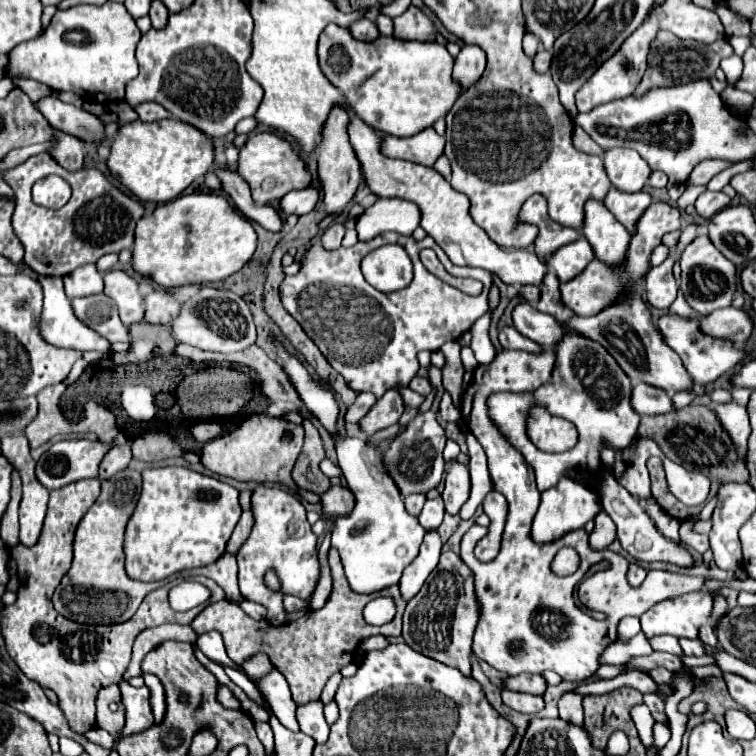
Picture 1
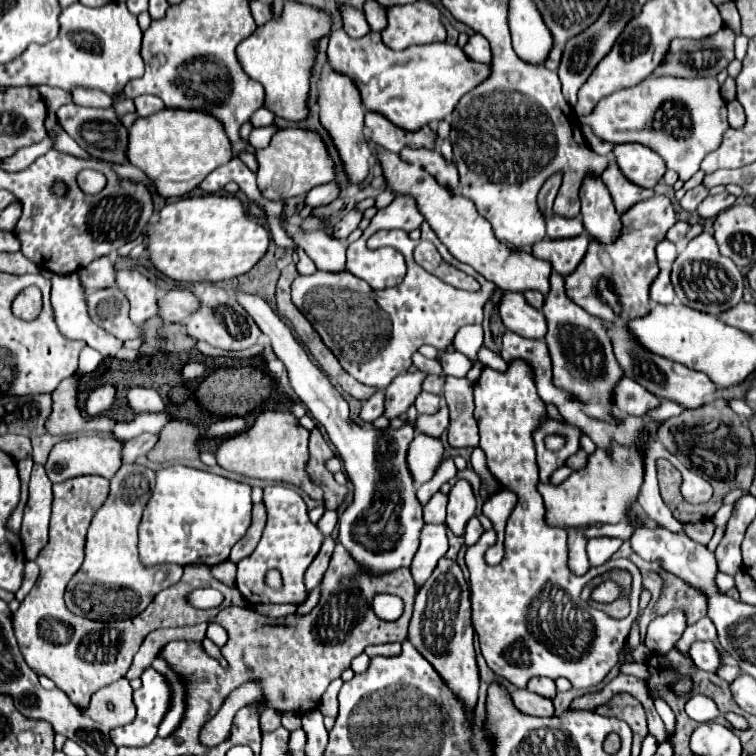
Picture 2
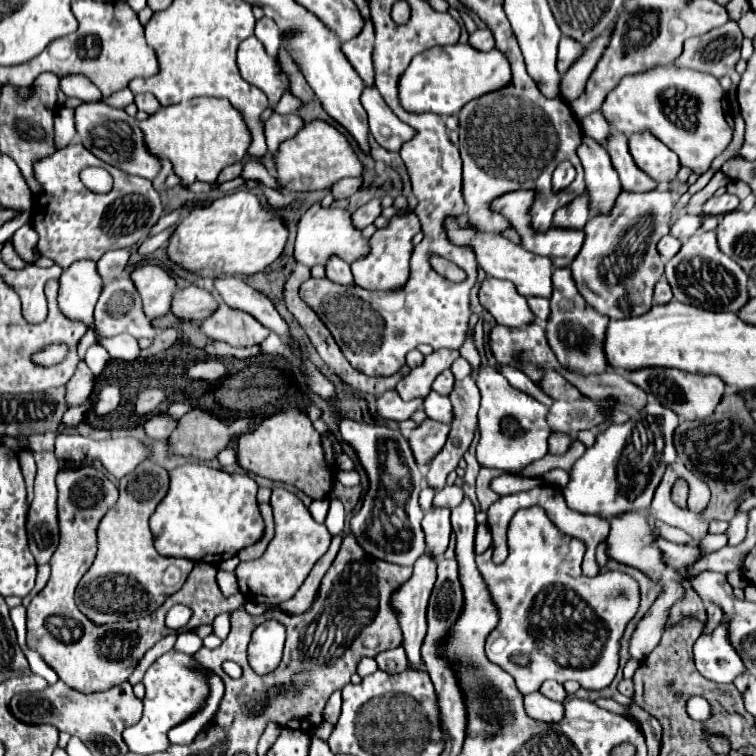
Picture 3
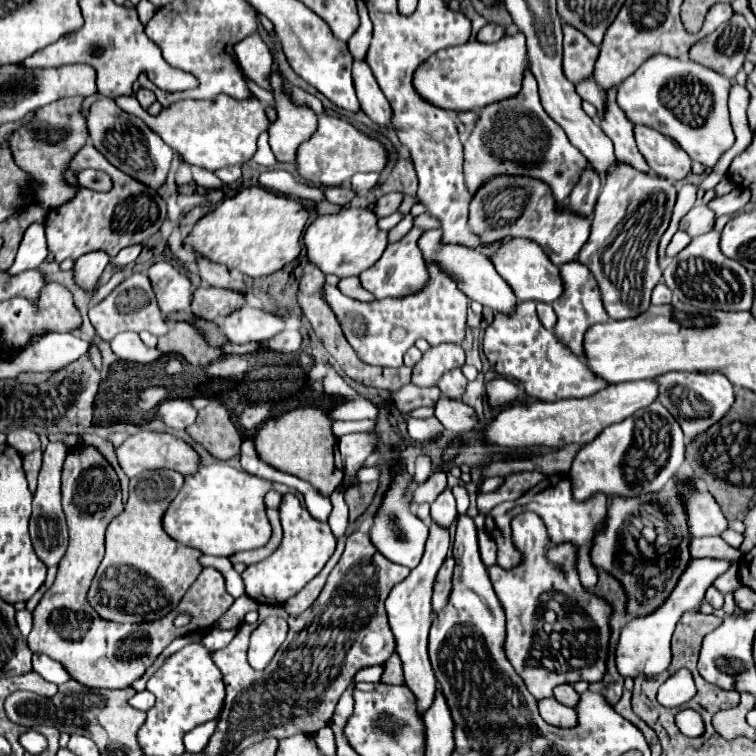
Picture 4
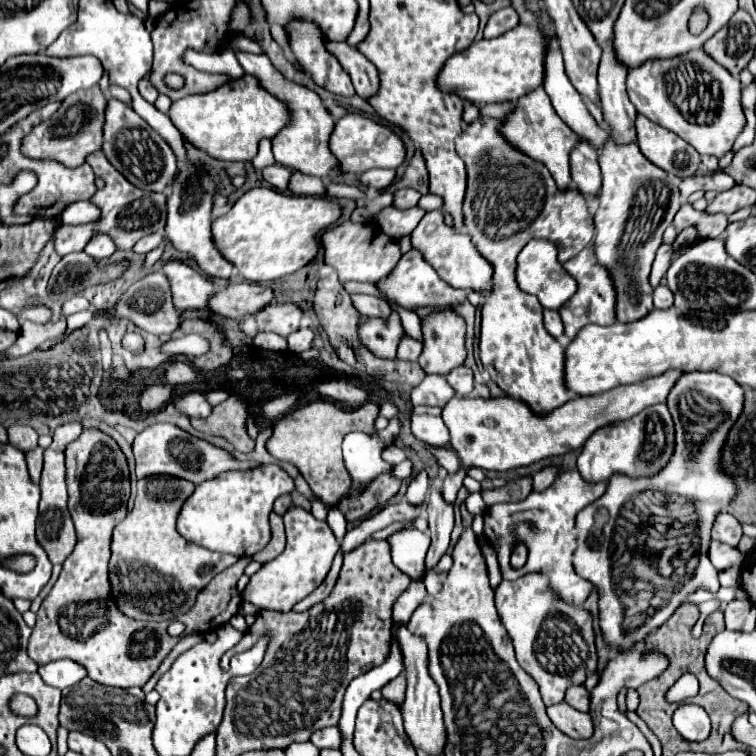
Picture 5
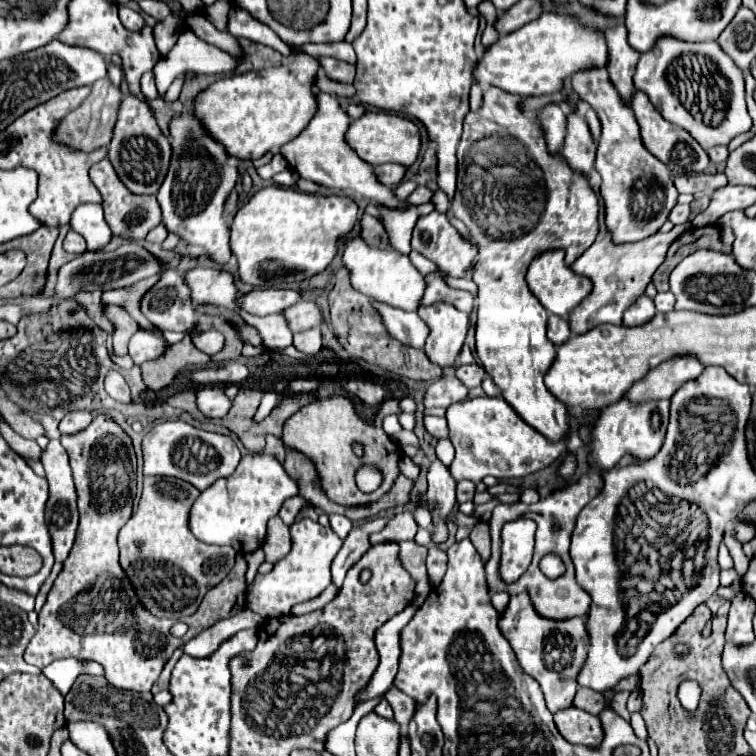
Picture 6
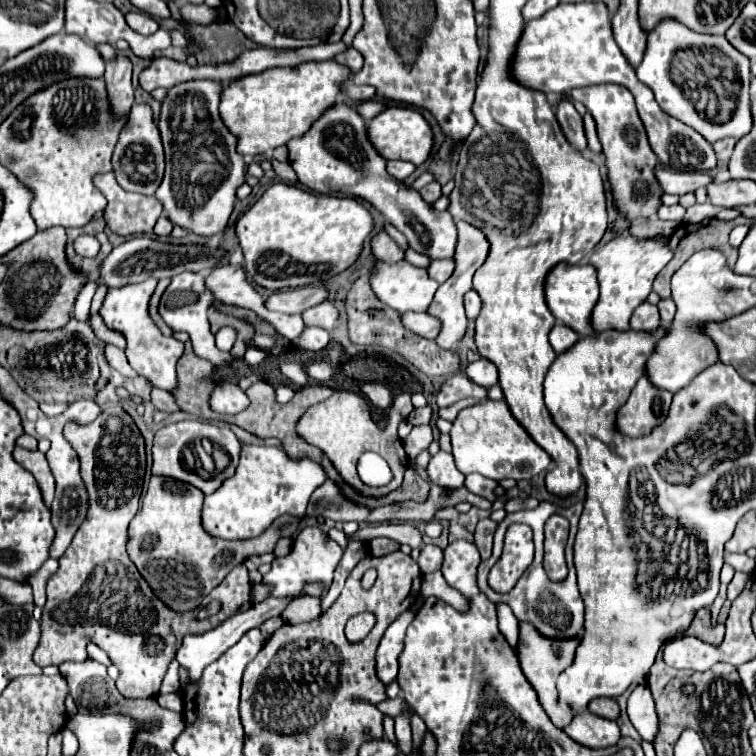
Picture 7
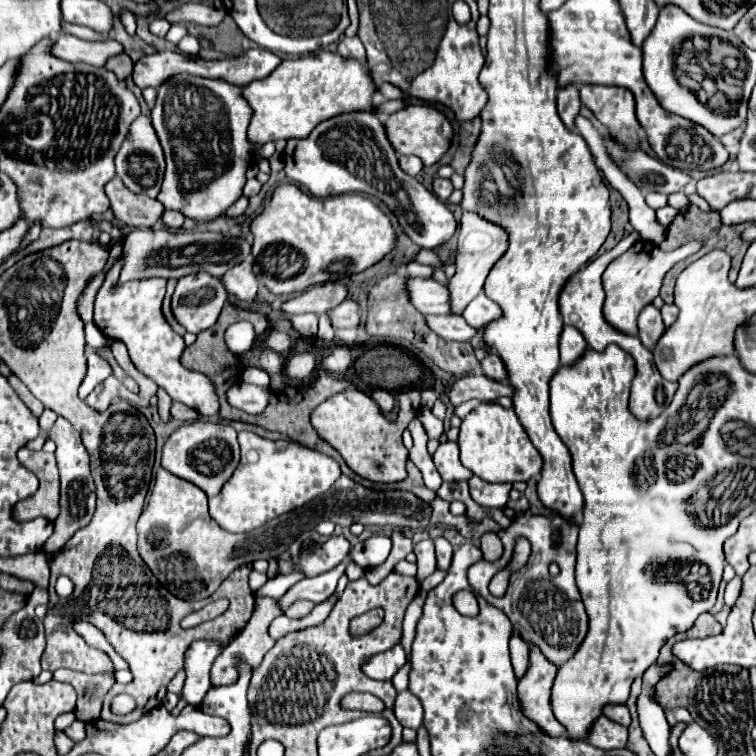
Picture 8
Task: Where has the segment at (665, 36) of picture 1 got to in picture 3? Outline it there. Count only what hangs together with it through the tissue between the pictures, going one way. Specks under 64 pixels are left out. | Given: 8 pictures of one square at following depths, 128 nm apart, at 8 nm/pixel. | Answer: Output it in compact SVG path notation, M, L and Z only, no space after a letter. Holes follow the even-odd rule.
M726 22L724 26L710 30L700 38L690 38L684 42L682 54L676 58L676 68L690 68L722 78L740 60L742 32L736 22Z

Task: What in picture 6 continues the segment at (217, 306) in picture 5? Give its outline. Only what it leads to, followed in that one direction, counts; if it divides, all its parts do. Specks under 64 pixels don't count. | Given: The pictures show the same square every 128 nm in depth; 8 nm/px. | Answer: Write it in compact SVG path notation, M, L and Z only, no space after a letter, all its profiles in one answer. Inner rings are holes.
M254 288L248 294L240 294L236 300L240 310L248 310L250 314L256 316L266 316L266 314L278 314L298 302L300 294L298 290L292 288Z

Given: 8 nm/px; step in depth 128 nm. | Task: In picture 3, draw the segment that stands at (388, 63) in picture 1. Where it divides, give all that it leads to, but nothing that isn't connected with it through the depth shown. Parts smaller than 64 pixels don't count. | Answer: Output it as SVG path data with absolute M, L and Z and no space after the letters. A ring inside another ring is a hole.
M366 22L362 32L342 44L344 56L352 64L352 68L358 72L358 76L364 80L366 86L374 86L374 66L372 66L372 50L374 50L374 26L372 22ZM470 44L434 46L412 58L408 70L404 70L400 76L398 98L400 106L410 114L432 112L440 116L452 116L460 112L464 102L470 102L480 94L500 90L500 86L506 86L508 82L510 64L496 48L490 52L478 52Z

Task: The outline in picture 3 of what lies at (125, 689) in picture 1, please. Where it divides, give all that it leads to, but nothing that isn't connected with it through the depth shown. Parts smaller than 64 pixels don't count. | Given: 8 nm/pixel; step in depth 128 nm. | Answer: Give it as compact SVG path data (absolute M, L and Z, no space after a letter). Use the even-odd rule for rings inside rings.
M170 650L168 654L160 656L144 674L144 686L146 686L146 696L142 698L144 704L144 714L138 724L130 726L124 730L122 738L128 746L130 752L136 754L154 754L154 752L164 752L170 742L168 742L168 730L182 720L186 720L190 714L200 710L204 706L204 698L208 694L208 684L204 674L198 670L198 664L194 658L182 652Z

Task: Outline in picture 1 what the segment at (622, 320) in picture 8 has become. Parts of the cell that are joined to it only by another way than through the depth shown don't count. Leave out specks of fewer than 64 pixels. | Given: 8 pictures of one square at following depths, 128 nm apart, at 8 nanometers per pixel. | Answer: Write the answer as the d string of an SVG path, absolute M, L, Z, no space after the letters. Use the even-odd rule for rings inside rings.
M548 272L544 276L544 282L540 286L540 302L538 302L538 310L540 312L546 312L546 314L552 314L554 318L558 320L568 320L574 312L570 308L566 308L562 302L560 302L560 290L558 290L558 278L554 272ZM570 334L556 346L556 368L552 384L546 384L534 394L526 396L492 394L488 398L488 416L492 418L492 424L500 430L500 434L504 434L508 442L518 448L526 462L534 468L538 490L544 492L544 488L556 486L556 482L570 470L574 470L582 478L582 482L588 482L588 478L596 478L596 474L600 474L602 470L600 452L606 450L604 442L608 442L608 450L612 450L612 446L616 446L616 450L624 450L624 446L632 442L640 416L636 416L636 410L632 410L630 398L630 378L624 374L624 370L620 370L616 360L600 344L582 336L572 338ZM532 404L546 404L554 414L570 420L578 428L578 444L562 454L540 452L526 436L522 436L522 420L526 420L526 410Z

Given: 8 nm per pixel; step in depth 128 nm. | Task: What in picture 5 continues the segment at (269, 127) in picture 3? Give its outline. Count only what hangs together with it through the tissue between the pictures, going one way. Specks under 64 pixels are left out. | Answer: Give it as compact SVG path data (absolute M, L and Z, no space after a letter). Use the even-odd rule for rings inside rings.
M236 52L236 56L246 74L252 74L264 86L264 90L268 90L270 94L276 94L280 102L288 102L288 110L292 110L292 122L288 122L288 126L284 126L284 130L280 130L280 134L272 138L272 150L274 150L276 162L302 174L310 174L318 178L330 176L336 168L336 158L328 150L328 138L334 128L334 118L322 106L320 96L306 86L286 80L264 54L256 56L256 54Z

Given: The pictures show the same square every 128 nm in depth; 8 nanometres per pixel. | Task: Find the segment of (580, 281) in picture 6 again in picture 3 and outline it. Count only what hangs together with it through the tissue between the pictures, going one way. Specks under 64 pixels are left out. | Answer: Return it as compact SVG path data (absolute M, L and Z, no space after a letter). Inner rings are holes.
M464 214L462 218L444 218L444 228L448 234L448 240L456 246L466 246L474 250L478 266L486 272L488 278L500 278L500 280L510 280L514 282L516 290L522 296L542 296L550 298L552 294L552 262L546 256L536 256L522 246L510 242L508 238L492 232L480 232L472 222L468 222L468 216Z

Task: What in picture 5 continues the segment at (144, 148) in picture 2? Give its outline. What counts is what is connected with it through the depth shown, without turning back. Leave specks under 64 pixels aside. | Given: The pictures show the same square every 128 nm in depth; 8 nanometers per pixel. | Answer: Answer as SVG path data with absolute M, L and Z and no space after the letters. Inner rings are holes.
M254 76L230 80L208 94L188 96L172 102L168 118L186 142L222 162L250 162L258 152L262 138L276 136L288 124L288 110L272 98Z

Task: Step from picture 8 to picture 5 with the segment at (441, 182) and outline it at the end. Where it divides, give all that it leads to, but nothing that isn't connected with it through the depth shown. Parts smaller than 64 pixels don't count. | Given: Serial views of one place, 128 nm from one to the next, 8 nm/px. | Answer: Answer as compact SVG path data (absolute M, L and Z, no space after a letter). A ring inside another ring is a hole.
M400 188L400 190L394 192L392 206L400 208L400 210L402 208L412 208L412 206L416 206L418 198L420 198L420 194L416 190L412 190L412 188Z

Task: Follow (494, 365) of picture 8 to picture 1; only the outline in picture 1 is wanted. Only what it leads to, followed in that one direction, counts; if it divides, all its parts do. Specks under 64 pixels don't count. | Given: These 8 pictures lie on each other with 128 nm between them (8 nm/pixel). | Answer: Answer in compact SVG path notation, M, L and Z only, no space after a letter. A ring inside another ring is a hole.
M414 376L412 382L410 382L410 388L412 388L414 392L418 392L418 394L424 394L424 396L432 390L428 378L422 378L422 376Z

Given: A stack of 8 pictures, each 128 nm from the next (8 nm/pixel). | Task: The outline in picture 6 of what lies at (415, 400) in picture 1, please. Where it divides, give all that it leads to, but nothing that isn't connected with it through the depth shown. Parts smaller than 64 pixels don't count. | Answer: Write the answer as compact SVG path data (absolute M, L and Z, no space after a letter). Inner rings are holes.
M674 358L662 362L658 368L650 370L642 380L638 380L624 394L624 398L632 404L650 400L668 400L684 382L698 378L702 370L704 366L696 358ZM468 398L466 402L458 402L448 406L446 420L450 428L450 442L456 448L456 458L450 464L452 478L456 482L472 480L478 482L484 476L493 476L499 480L520 478L532 472L538 472L552 464L560 454L566 452L570 438L580 434L580 422L584 418L584 410L570 408L568 410L568 434L560 442L552 442L544 438L538 430L526 424L516 410L502 398Z

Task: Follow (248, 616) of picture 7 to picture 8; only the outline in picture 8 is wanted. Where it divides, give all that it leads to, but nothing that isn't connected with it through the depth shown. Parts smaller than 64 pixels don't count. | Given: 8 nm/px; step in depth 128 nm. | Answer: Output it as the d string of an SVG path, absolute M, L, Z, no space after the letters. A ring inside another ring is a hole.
M342 562L340 566L336 566L336 570L330 570L328 574L320 574L314 578L304 578L298 584L294 584L280 600L278 606L282 612L288 610L288 606L292 606L296 600L310 600L314 604L324 602L326 598L330 598L336 590L336 582L342 576L342 572L346 570L346 562ZM196 640L192 642L192 646L188 646L188 650L184 652L184 672L186 672L186 682L182 692L170 694L164 700L164 706L168 711L176 707L180 700L186 700L188 704L200 704L204 694L210 688L210 668L214 664L214 660L222 654L226 646L220 642L202 642Z

